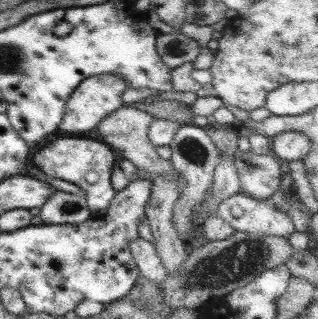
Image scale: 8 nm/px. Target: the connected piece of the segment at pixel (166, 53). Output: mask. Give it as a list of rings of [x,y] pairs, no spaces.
[[[179,32],[159,33],[155,39],[156,53],[170,70],[178,65],[193,62],[199,55],[199,44]]]

